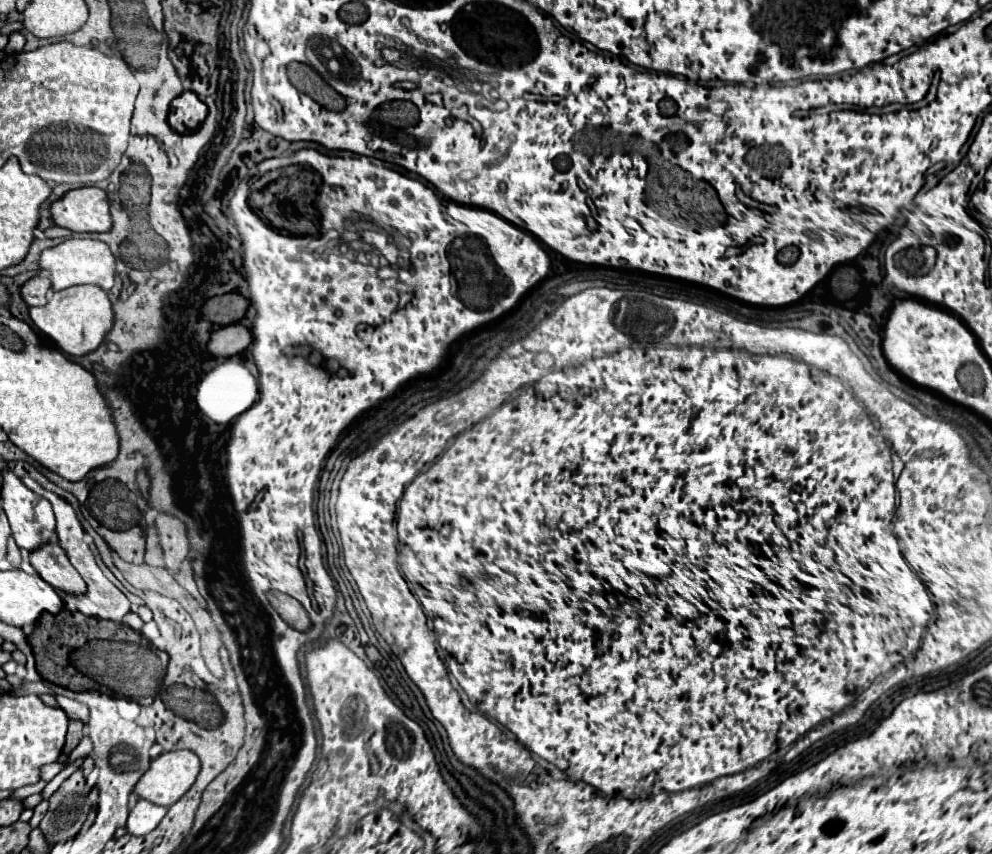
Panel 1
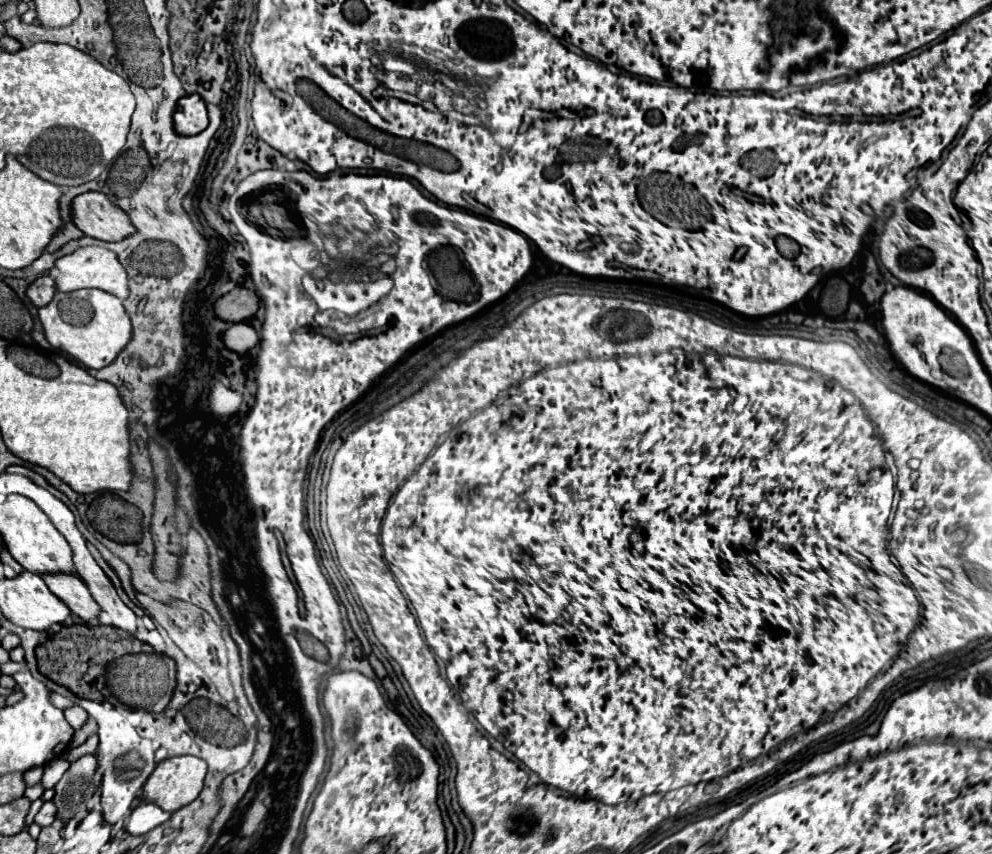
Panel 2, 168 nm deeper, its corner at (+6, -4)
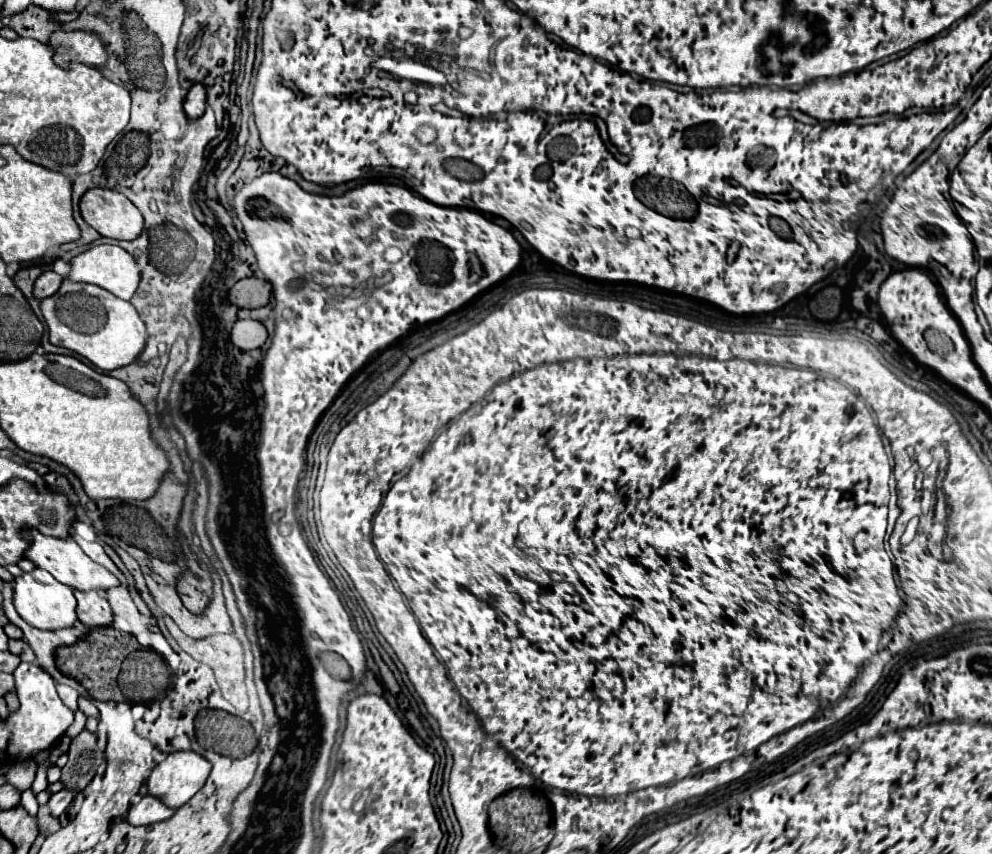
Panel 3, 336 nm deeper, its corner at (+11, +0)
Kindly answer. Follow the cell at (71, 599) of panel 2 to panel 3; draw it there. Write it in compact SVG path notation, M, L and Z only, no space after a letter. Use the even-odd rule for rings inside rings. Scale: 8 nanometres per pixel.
M72 590L72 592L78 600L76 614L82 624L86 624L88 628L96 628L100 624L112 624L112 610L98 592L94 592L94 590L90 590L90 592Z

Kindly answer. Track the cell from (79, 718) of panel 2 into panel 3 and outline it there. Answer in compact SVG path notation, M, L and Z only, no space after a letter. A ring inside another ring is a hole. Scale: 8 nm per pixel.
M58 684L58 696L62 698L62 702L64 702L64 704L68 704L68 708L70 708L72 712L76 712L76 710L78 710L78 706L76 706L78 692L76 692L74 688L64 686L64 684Z

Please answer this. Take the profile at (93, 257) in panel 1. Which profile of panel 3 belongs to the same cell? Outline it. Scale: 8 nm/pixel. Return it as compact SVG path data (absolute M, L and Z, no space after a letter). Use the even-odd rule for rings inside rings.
M100 244L100 246L92 246L90 250L72 258L70 272L66 278L72 282L96 284L96 286L112 292L114 296L118 296L122 300L130 300L138 288L138 264L136 264L136 258L130 256L126 250L122 250L120 246Z

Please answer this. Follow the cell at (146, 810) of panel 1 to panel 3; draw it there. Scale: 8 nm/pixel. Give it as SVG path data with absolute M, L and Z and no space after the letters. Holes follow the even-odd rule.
M144 796L138 804L130 806L126 820L132 826L142 826L142 824L154 824L154 822L168 820L172 814L174 814L174 810L168 808L166 804L162 804L158 798Z

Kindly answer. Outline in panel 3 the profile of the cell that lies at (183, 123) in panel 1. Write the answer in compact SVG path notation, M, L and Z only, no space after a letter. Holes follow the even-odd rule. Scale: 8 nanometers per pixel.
M194 84L184 100L184 112L190 120L196 120L204 114L204 104L206 104L206 88L202 84Z

